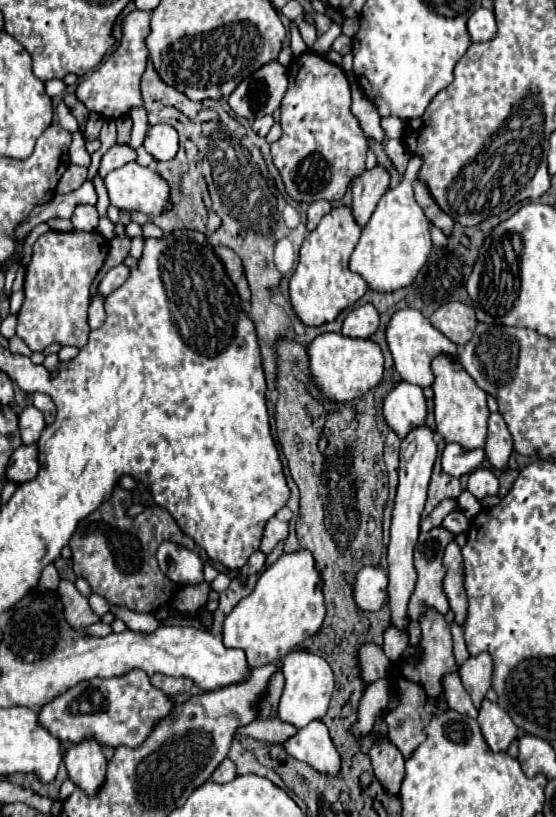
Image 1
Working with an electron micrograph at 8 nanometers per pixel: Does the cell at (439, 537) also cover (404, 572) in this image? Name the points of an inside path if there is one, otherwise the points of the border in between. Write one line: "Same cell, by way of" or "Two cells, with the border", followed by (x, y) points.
Two cells, with the border (411, 620), (409, 619), (408, 606), (417, 580), (413, 555), (419, 533)

